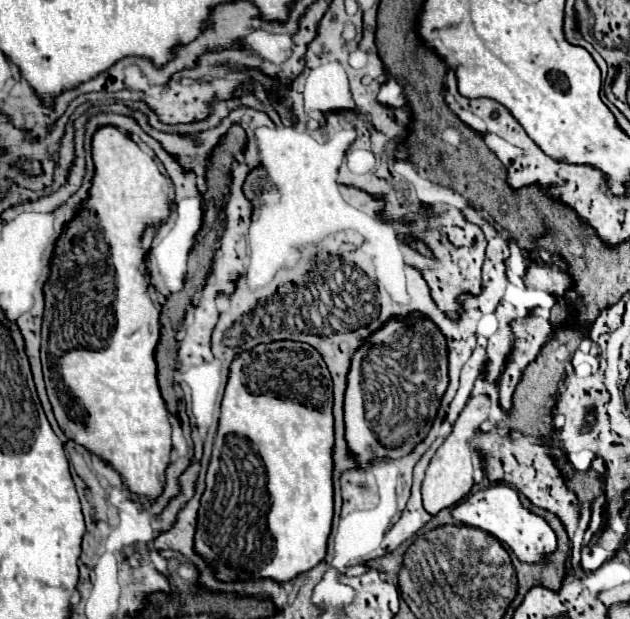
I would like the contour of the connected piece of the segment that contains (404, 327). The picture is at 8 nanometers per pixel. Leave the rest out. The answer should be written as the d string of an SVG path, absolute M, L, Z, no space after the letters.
M411 312L407 318L405 324L397 318L389 319L367 336L365 344L351 356L343 420L349 456L361 470L369 470L369 464L377 458L403 458L413 446L423 442L449 384L449 348L445 336L427 316Z

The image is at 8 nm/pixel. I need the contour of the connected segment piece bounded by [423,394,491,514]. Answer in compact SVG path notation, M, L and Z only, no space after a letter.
M487 394L471 396L467 400L463 412L457 418L453 432L443 442L443 446L435 452L435 456L427 468L425 480L423 480L423 506L429 514L437 514L439 510L453 506L457 500L461 500L473 488L473 462L471 462L473 440L475 440L475 434L481 428L481 424L489 418L489 410L491 410L491 400Z

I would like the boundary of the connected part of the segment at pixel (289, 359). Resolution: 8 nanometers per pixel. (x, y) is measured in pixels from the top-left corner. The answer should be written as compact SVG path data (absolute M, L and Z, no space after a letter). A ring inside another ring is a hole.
M279 340L279 342L267 342L267 344L257 344L249 352L239 352L231 360L229 366L229 378L227 378L227 388L223 394L221 402L221 418L219 418L219 430L217 438L213 444L213 454L211 462L207 468L205 476L205 490L199 500L199 512L197 512L197 532L193 538L193 550L197 556L205 560L207 566L213 568L213 574L219 582L245 582L245 580L257 580L257 578L269 578L275 582L289 582L295 576L315 568L323 558L327 550L327 536L331 532L331 520L333 520L333 484L331 484L331 472L333 472L333 460L331 460L331 448L333 448L333 382L331 374L321 358L321 354L305 342L295 342L295 340ZM273 392L301 392L301 398L305 398L305 404L275 396ZM241 436L249 442L251 448L241 448Z

